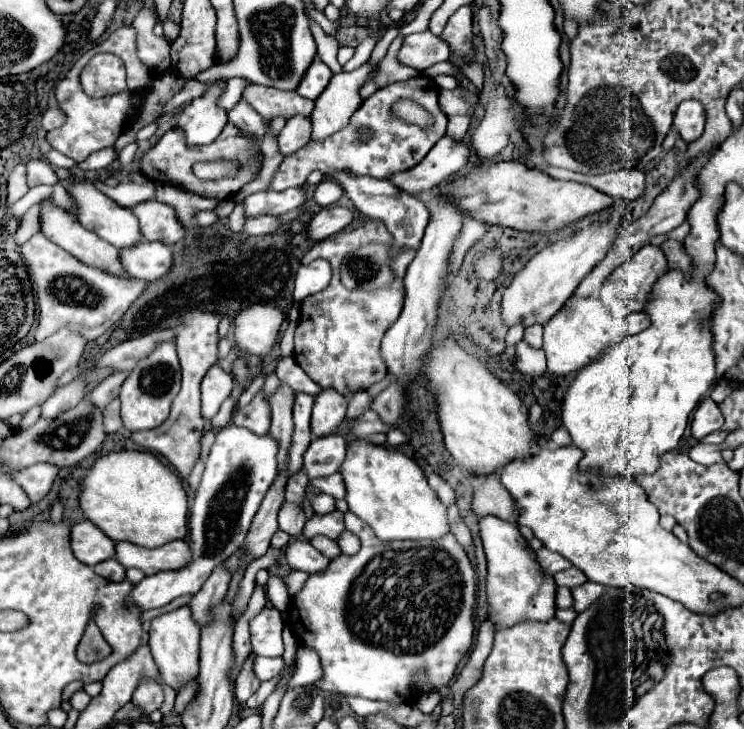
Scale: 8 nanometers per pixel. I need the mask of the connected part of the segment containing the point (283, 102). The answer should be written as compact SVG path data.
M248 83L244 87L242 99L254 111L258 111L258 115L264 121L274 121L276 117L292 119L296 115L310 117L310 113L314 111L314 103L306 101L304 97L294 97L294 93L282 93L274 87L256 85L256 83Z

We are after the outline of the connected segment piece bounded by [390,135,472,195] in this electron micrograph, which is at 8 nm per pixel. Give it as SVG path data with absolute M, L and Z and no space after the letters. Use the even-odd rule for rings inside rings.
M444 135L434 145L434 149L430 149L422 165L416 165L406 173L396 173L390 181L396 183L398 189L404 189L410 195L420 195L446 181L448 175L454 175L456 171L466 167L470 157L472 157L472 147L468 143Z

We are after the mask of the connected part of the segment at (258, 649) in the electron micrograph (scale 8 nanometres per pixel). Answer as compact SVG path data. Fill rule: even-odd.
M264 607L254 619L250 619L250 643L254 655L280 657L282 645L282 615L274 607Z

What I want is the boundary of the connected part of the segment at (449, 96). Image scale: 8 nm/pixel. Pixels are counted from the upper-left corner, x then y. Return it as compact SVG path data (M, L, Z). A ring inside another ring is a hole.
M440 91L438 105L440 105L442 113L446 113L446 115L468 111L468 103L464 103L456 91Z

